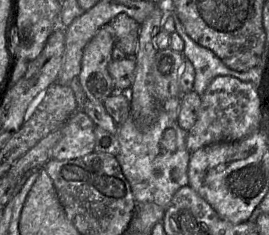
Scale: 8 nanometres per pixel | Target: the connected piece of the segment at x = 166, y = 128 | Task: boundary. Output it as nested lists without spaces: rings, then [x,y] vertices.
[[[160,102],[160,105],[161,108],[157,119],[149,126],[137,126],[133,120],[131,111],[128,119],[124,123],[118,124],[118,130],[115,136],[120,144],[121,150],[116,158],[131,186],[136,202],[153,202],[166,210],[174,194],[181,187],[189,185],[188,166],[192,153],[190,153],[186,147],[188,131],[182,129],[177,121],[170,119],[163,107],[163,102]]]

